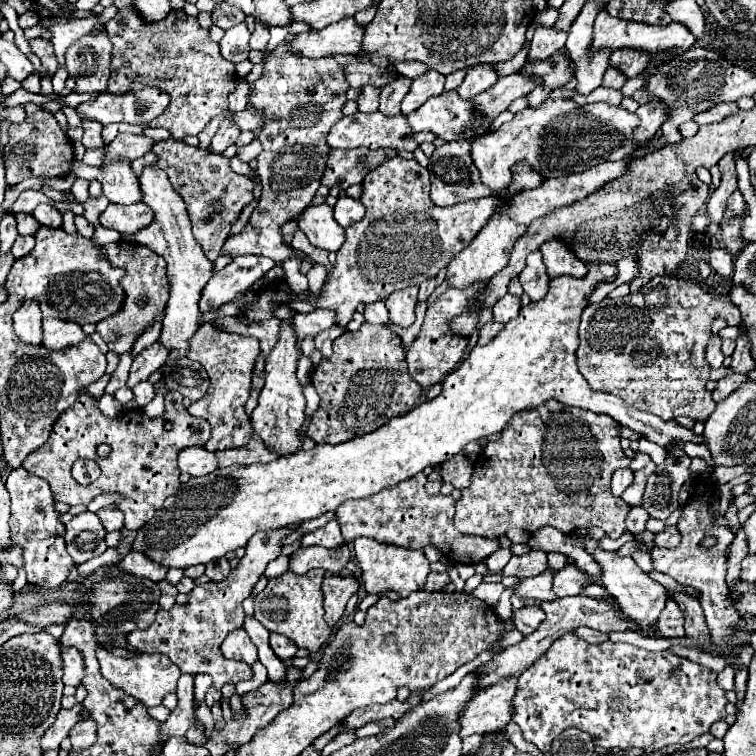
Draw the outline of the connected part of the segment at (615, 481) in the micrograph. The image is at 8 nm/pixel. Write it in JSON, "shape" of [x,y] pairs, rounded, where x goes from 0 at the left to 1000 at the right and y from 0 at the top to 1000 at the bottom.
{"shape":[[[817,620],[817,623],[810,628],[810,642],[807,642],[810,652],[820,655],[820,652],[836,639],[836,634],[839,634],[839,628],[836,628],[833,620]]]}

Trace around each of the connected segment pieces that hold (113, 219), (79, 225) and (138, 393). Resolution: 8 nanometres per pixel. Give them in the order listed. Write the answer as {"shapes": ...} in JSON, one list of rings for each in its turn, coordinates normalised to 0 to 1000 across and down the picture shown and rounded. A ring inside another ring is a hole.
{"shapes":[[[[190,269],[143,271],[143,276],[132,284],[132,295],[140,303],[151,303],[156,308],[180,308],[196,300],[201,292],[201,276],[196,276],[196,271]]],[[[99,284],[98,295],[104,310],[118,316],[123,312],[126,300],[111,286]]],[[[185,504],[185,509],[180,509],[180,515],[177,515],[177,530],[185,538],[190,538],[201,528],[204,528],[204,512],[201,512],[201,507],[198,504]]]]}

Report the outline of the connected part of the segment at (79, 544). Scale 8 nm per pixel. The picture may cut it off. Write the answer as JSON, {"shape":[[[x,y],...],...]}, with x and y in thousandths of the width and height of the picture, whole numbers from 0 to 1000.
{"shape":[[[119,676],[106,679],[95,684],[95,689],[90,689],[85,697],[87,697],[87,708],[85,708],[87,726],[98,739],[98,745],[106,747],[140,729],[140,718],[138,718],[140,702],[132,694],[127,679]]]}

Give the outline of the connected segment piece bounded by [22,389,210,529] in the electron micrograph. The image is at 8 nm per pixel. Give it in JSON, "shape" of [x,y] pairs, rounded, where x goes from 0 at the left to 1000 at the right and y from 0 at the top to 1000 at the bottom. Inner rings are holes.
{"shape":[[[106,515],[106,525],[101,525],[101,533],[87,541],[69,565],[69,578],[63,578],[63,583],[53,594],[42,597],[32,607],[29,618],[37,626],[61,634],[71,660],[87,668],[116,668],[122,657],[143,652],[161,655],[164,663],[153,665],[153,671],[167,684],[167,700],[185,700],[193,689],[201,687],[206,673],[212,673],[217,660],[238,647],[238,620],[233,615],[238,594],[254,589],[270,591],[278,578],[278,562],[270,554],[254,552],[249,541],[241,538],[242,526],[234,517],[225,517],[218,524],[217,548],[204,554],[180,541],[147,554],[132,546],[132,541],[127,538],[127,528],[119,525],[114,515]],[[222,557],[229,561],[228,570],[217,567],[217,561]],[[132,586],[143,586],[148,591],[148,599],[143,604],[127,602],[127,591]],[[103,604],[124,607],[132,615],[135,628],[124,639],[106,642],[93,628],[95,612]]]}

